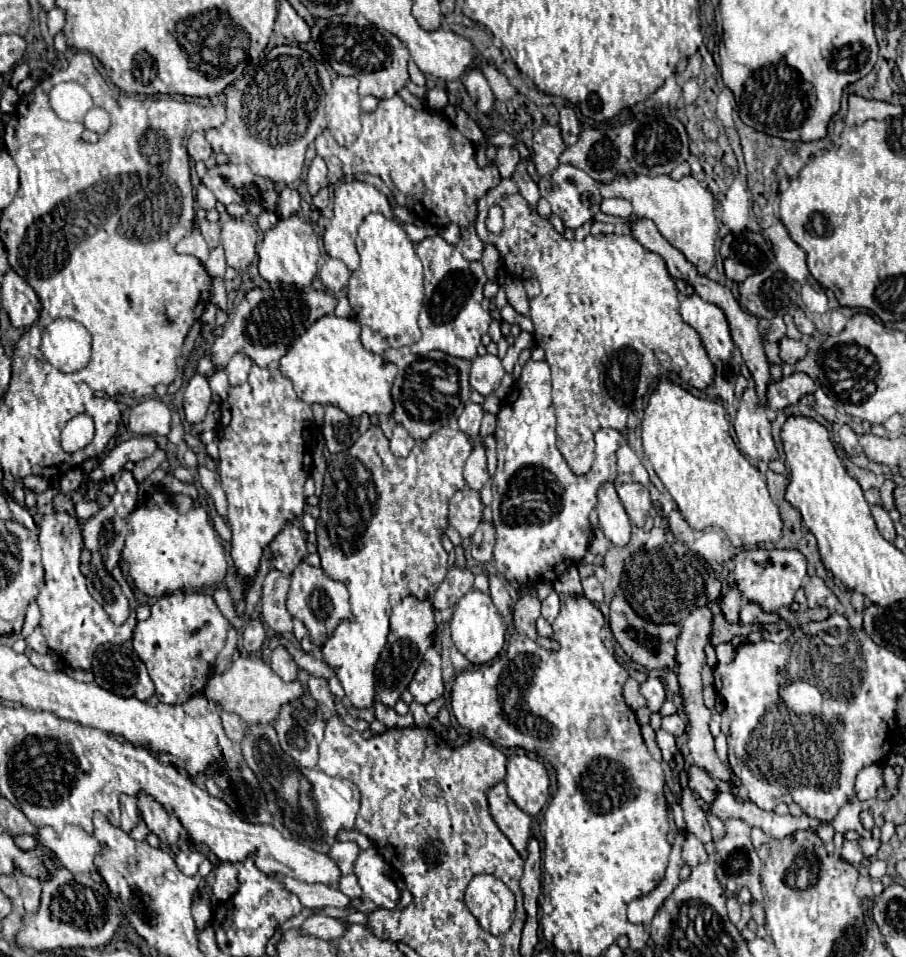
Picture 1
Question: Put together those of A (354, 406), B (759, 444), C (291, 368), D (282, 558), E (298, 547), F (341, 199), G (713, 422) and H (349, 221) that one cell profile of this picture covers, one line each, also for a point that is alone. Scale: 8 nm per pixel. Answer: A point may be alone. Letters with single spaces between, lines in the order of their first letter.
A C
B
D E
F H
G

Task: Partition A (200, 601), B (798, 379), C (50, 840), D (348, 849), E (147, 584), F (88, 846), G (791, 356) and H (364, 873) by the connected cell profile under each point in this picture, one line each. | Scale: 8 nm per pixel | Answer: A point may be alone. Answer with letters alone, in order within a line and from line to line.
A
B
C F
D
E
G
H

